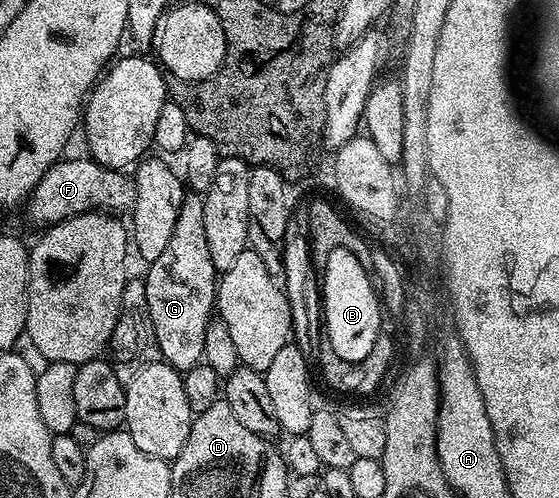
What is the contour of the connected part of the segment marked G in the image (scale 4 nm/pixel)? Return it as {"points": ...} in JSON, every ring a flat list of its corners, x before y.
{"points":[[190,193,183,198,180,217,176,217,176,229,172,229,172,237,164,253,148,263,144,274,148,313,152,329,156,329,162,359,180,373,203,362,206,330,216,311,216,288,220,275,208,253,202,201,203,196,198,193]]}

